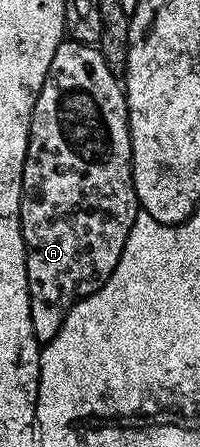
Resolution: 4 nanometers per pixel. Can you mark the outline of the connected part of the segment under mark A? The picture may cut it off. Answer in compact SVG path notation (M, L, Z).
M62 40L49 75L35 100L29 125L29 147L21 177L21 235L25 241L31 324L38 343L50 342L69 309L109 279L119 264L123 244L139 213L133 183L129 113L118 75L107 68L97 46Z

